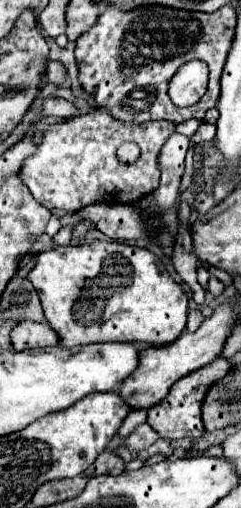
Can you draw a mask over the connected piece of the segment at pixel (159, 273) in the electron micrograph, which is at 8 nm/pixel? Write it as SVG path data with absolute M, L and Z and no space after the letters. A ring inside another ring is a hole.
M86 241L80 245L46 247L34 255L34 267L28 273L30 283L40 295L46 319L50 327L60 335L64 347L100 343L100 341L146 341L152 345L172 343L182 335L186 327L188 295L182 285L176 283L170 273L162 267L162 261L148 249L116 243L116 241ZM94 283L126 283L124 287L108 289L108 295L94 291Z

